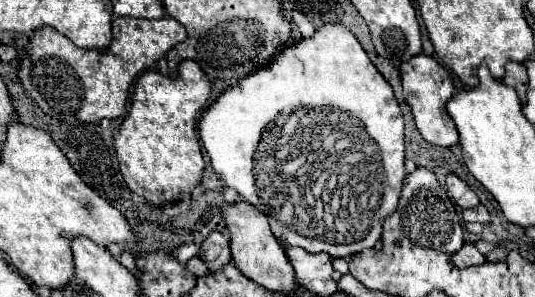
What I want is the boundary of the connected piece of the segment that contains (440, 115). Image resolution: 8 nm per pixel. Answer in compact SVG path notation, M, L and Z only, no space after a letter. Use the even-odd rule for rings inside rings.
M418 54L418 56L410 58L408 62L400 64L400 78L402 78L406 104L412 110L416 128L422 134L422 138L430 144L436 144L436 146L454 146L454 144L458 144L456 126L454 126L450 114L446 112L446 102L454 94L454 84L452 84L450 72L446 68L442 68L432 56Z

